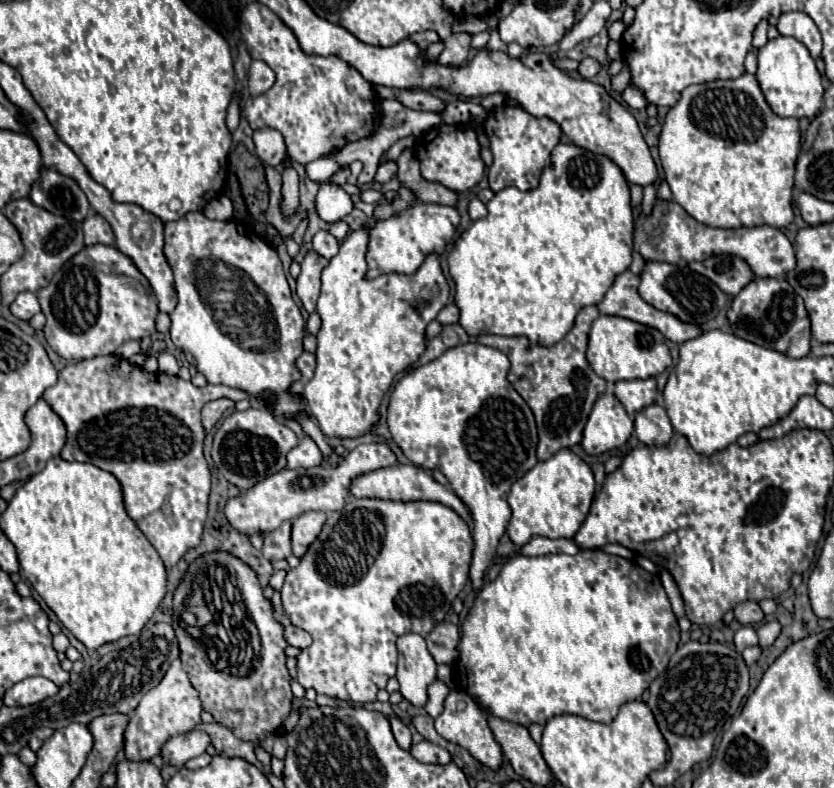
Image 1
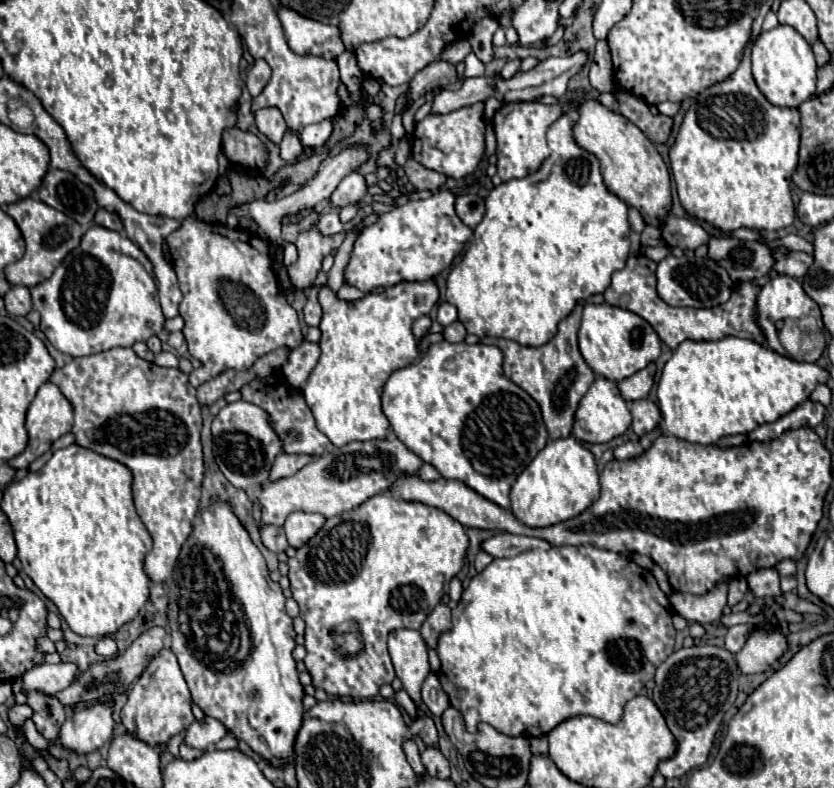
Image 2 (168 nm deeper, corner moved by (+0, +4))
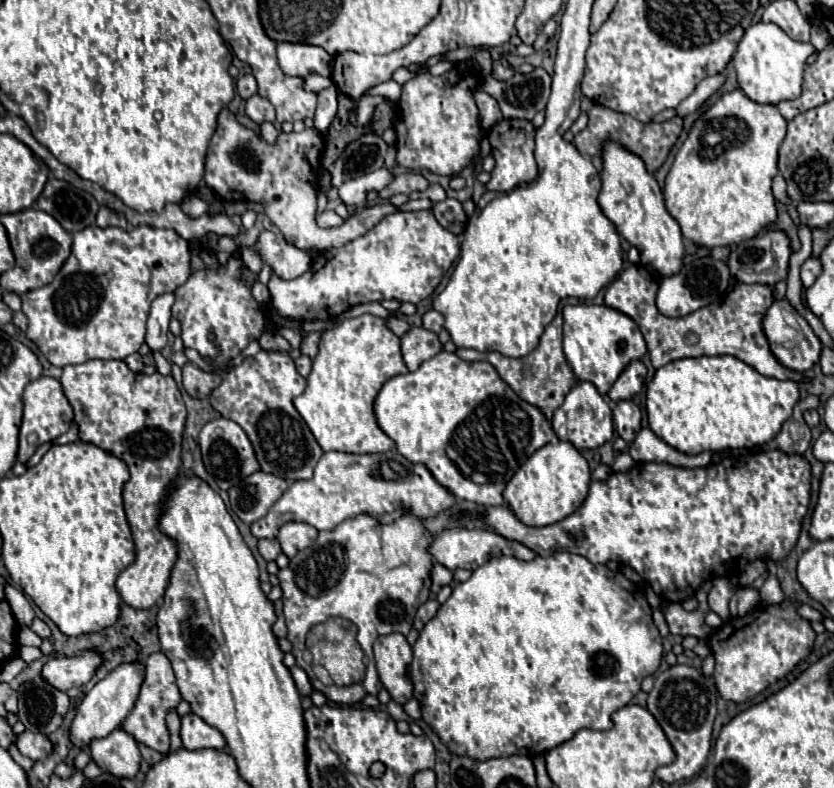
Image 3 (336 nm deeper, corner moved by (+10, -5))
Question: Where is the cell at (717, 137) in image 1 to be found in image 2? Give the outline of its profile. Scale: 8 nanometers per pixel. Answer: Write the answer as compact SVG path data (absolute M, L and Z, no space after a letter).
M746 53L736 73L716 85L706 87L692 99L688 111L684 113L676 141L670 147L670 169L686 213L722 231L734 231L738 227L784 229L792 225L796 213L790 195L790 177L798 163L798 127L798 109L776 107L760 93L752 77L750 57Z

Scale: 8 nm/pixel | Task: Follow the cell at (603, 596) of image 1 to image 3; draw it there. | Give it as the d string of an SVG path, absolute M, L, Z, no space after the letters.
M558 552L548 558L536 556L530 562L522 562L514 556L500 556L490 558L486 566L480 566L472 572L472 576L466 582L460 582L450 598L438 608L438 614L426 622L426 626L420 630L418 640L414 642L414 660L406 668L408 680L412 680L414 686L414 698L422 706L422 720L436 732L440 742L456 756L468 756L474 760L490 760L490 758L508 758L514 754L522 754L528 758L534 758L538 754L544 754L546 750L552 750L554 746L560 746L562 742L568 742L578 730L592 728L592 730L610 730L612 728L612 714L620 708L624 708L640 690L640 684L646 676L652 676L662 660L662 636L658 628L652 624L642 624L644 614L650 614L650 606L644 598L644 592L634 588L626 576L612 572L604 564L592 564L584 556L570 554L570 552Z

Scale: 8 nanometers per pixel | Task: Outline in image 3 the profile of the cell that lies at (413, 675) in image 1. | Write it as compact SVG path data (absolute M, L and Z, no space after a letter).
M402 634L380 636L374 644L376 668L392 700L406 704L412 698L412 682L406 678L406 666L412 662L412 646Z

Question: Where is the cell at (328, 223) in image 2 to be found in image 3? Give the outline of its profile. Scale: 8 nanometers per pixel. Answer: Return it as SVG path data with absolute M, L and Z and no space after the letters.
M324 210L322 214L318 214L316 222L318 222L318 226L322 226L322 228L332 228L332 226L340 226L344 220L342 220L336 212L332 212L332 210Z

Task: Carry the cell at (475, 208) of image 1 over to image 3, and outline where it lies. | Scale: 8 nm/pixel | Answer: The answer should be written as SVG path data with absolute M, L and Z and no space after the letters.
M446 198L446 200L442 200L442 202L436 202L436 204L432 206L432 212L434 212L434 216L436 216L436 220L440 222L442 228L450 230L450 232L456 234L456 236L460 236L460 234L464 232L468 216L464 214L462 204L460 204L458 200Z

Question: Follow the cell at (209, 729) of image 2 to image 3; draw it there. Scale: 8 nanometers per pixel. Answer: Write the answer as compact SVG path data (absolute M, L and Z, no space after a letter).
M192 712L182 716L180 734L182 734L182 744L188 750L200 750L200 748L222 750L226 746L224 736L216 728L208 726L200 716L196 716Z

